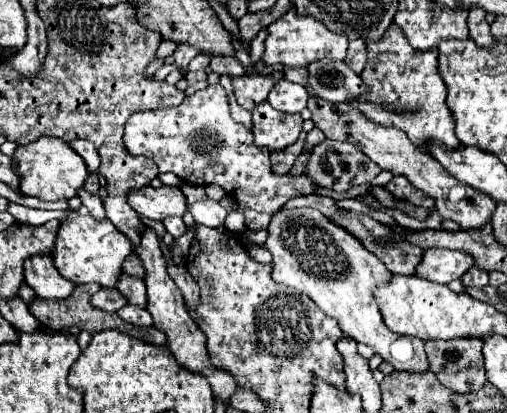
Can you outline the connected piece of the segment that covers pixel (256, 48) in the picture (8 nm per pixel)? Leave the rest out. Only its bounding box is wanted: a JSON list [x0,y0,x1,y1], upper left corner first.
[251,27,267,65]

